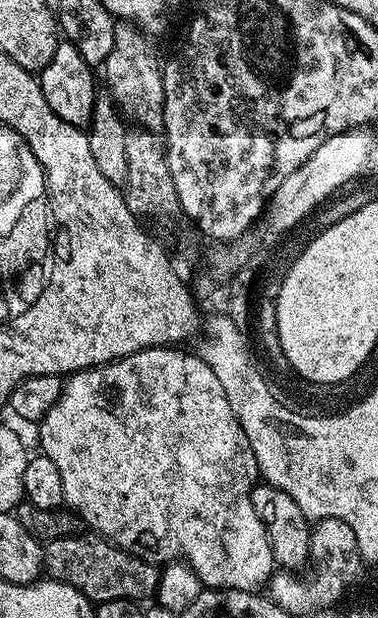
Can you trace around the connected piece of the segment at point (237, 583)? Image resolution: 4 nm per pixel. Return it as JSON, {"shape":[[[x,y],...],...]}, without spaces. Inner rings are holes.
{"shape":[[[162,347],[159,349],[141,349],[117,361],[109,361],[105,365],[97,365],[94,369],[80,369],[64,382],[61,398],[47,411],[45,418],[39,422],[41,429],[40,452],[55,468],[63,479],[63,495],[65,505],[85,520],[86,526],[94,534],[125,549],[134,557],[154,563],[176,562],[180,559],[197,573],[202,586],[211,589],[238,589],[255,593],[268,586],[269,578],[275,572],[275,562],[271,543],[267,539],[265,524],[255,515],[255,507],[251,503],[251,491],[259,481],[259,470],[255,451],[251,451],[251,443],[247,443],[247,435],[243,427],[239,427],[239,419],[235,419],[235,411],[231,411],[231,403],[227,403],[227,395],[223,391],[215,371],[207,367],[207,363],[196,352],[184,353],[181,347]]]}

